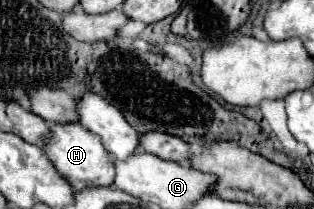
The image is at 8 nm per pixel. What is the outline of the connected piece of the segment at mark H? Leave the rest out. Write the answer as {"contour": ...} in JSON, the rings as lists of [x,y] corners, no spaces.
{"contour":[[[48,124],[50,126],[50,138],[48,146],[44,148],[44,154],[52,160],[52,164],[62,172],[74,190],[84,190],[88,186],[112,186],[114,180],[114,168],[112,168],[112,154],[104,148],[100,142],[100,136],[88,132],[80,124]]]}

